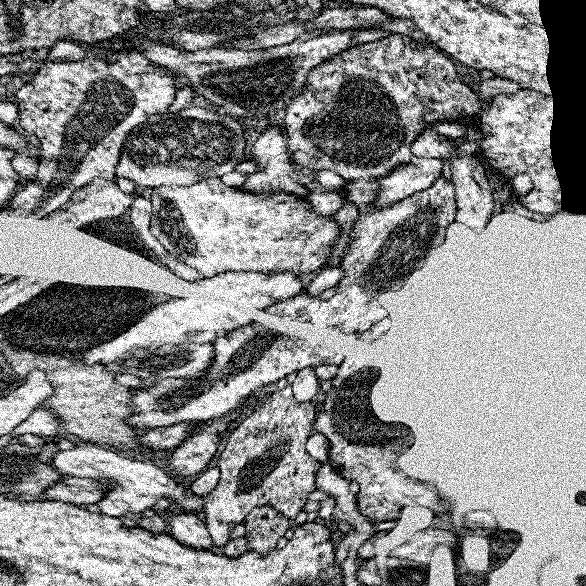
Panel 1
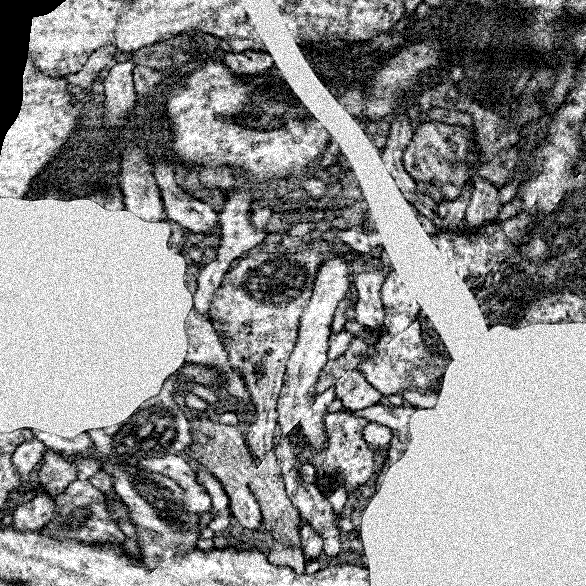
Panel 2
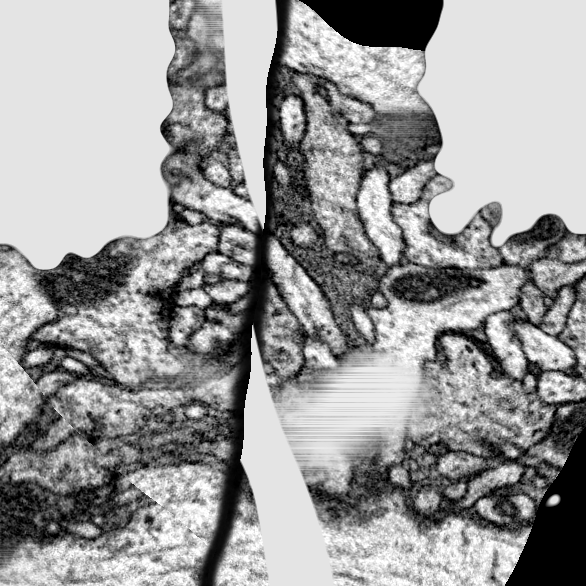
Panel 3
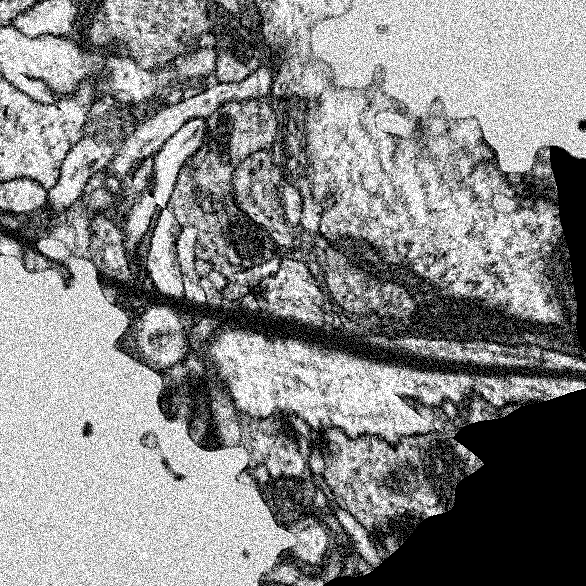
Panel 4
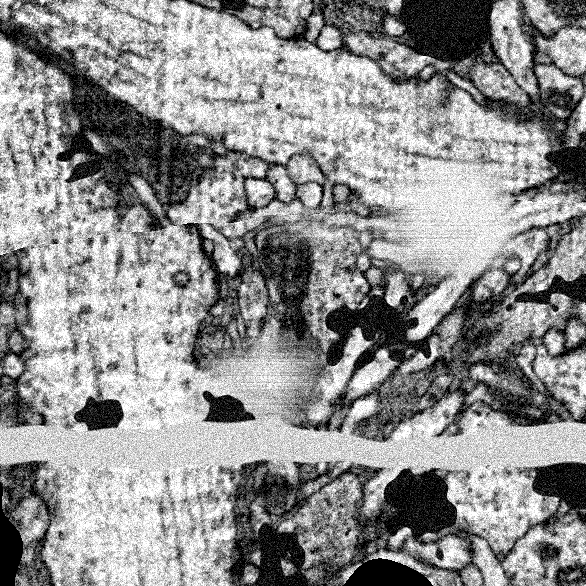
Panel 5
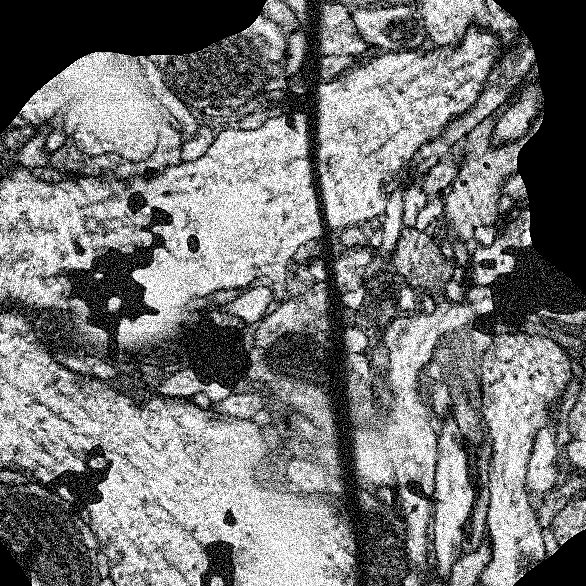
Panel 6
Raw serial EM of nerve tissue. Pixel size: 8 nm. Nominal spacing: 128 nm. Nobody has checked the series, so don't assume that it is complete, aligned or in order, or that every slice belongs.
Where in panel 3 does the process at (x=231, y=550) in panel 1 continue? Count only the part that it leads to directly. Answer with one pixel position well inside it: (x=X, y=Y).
(x=292, y=123)

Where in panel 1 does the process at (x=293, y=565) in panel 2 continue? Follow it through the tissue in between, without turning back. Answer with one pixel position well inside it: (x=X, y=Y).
(x=269, y=455)

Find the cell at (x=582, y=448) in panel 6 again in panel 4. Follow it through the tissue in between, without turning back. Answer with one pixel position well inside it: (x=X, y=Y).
(x=61, y=64)

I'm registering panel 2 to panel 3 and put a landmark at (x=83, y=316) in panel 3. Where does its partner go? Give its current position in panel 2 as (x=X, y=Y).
(x=467, y=273)

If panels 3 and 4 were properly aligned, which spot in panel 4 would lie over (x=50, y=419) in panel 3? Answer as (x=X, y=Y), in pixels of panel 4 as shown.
(x=375, y=332)

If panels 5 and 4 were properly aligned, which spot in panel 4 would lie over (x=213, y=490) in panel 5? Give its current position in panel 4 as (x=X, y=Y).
(x=277, y=21)

